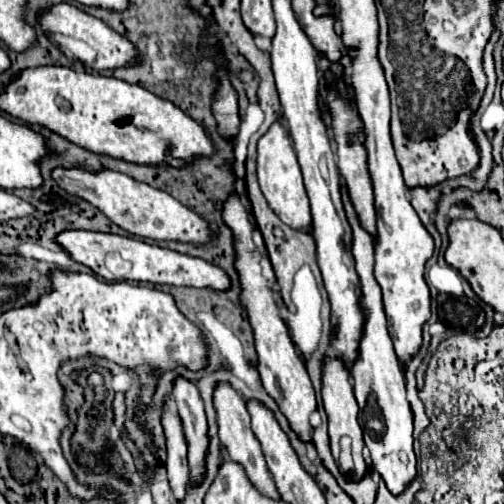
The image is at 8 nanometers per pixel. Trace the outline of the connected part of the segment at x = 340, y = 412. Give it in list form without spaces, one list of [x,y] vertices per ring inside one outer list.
[[[335,357],[325,359],[325,371],[323,371],[323,405],[325,413],[329,417],[329,437],[331,437],[331,453],[339,467],[339,471],[345,475],[347,481],[361,481],[367,475],[367,465],[363,459],[363,429],[359,425],[359,407],[353,395],[353,383],[349,377],[347,367],[339,363]]]

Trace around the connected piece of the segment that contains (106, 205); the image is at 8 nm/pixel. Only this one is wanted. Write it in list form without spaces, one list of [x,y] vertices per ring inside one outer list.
[[[55,169],[53,179],[71,195],[79,195],[99,211],[103,211],[115,225],[121,229],[155,241],[181,241],[181,243],[209,243],[213,239],[213,231],[209,223],[171,197],[167,191],[155,189],[147,183],[139,183],[117,171],[101,171],[87,173],[81,169]]]

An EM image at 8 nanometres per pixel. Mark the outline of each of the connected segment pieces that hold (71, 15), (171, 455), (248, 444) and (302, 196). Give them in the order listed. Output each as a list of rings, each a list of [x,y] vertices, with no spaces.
[[[57,3],[47,13],[41,15],[39,23],[49,33],[53,43],[57,41],[59,35],[63,35],[63,37],[85,41],[91,49],[95,49],[97,51],[97,61],[91,65],[93,71],[109,71],[109,69],[117,69],[117,67],[127,67],[127,65],[137,65],[139,63],[139,51],[137,51],[137,47],[127,37],[119,35],[109,25],[105,25],[101,19],[97,19],[97,17],[77,9],[75,5]]]
[[[171,403],[163,411],[163,427],[167,435],[167,477],[171,483],[173,497],[177,501],[185,499],[189,485],[189,467],[187,467],[187,443],[183,439],[181,419],[173,415]]]
[[[221,383],[215,389],[215,409],[217,409],[217,421],[219,421],[219,437],[221,437],[223,447],[227,449],[229,459],[235,461],[235,463],[239,463],[243,467],[247,479],[251,481],[251,485],[261,495],[265,495],[269,499],[281,499],[281,495],[279,495],[279,491],[275,487],[275,481],[271,477],[271,471],[267,467],[265,455],[261,451],[261,443],[257,441],[255,433],[251,431],[251,419],[249,419],[249,413],[247,413],[243,397],[229,383]]]
[[[279,121],[279,123],[271,125],[271,129],[261,137],[257,149],[259,149],[259,157],[257,157],[259,185],[261,185],[261,191],[263,191],[269,207],[289,227],[309,231],[311,229],[309,199],[307,199],[307,193],[305,193],[305,187],[303,187],[303,177],[301,177],[299,163],[297,163],[297,157],[295,157],[295,149],[293,149],[289,131],[285,129],[285,123]]]

